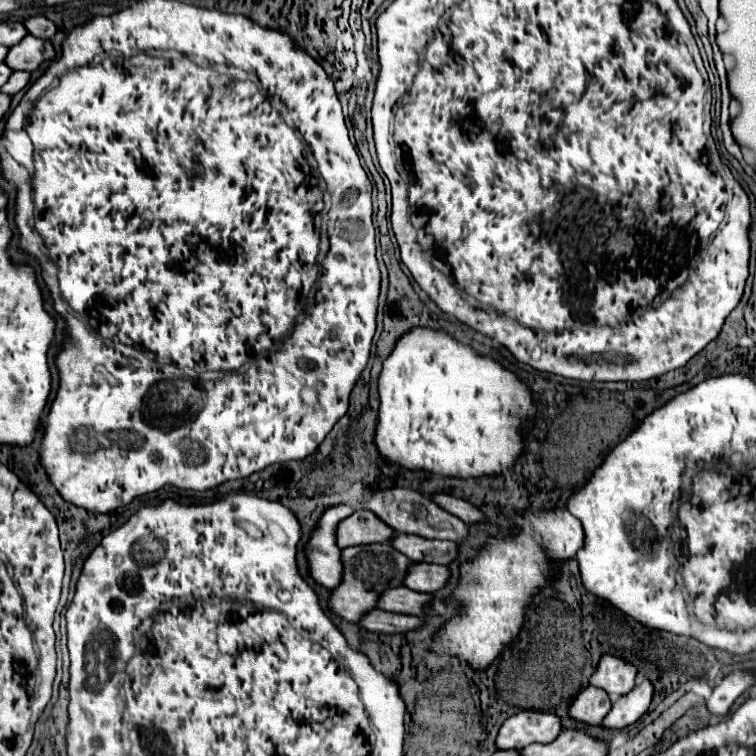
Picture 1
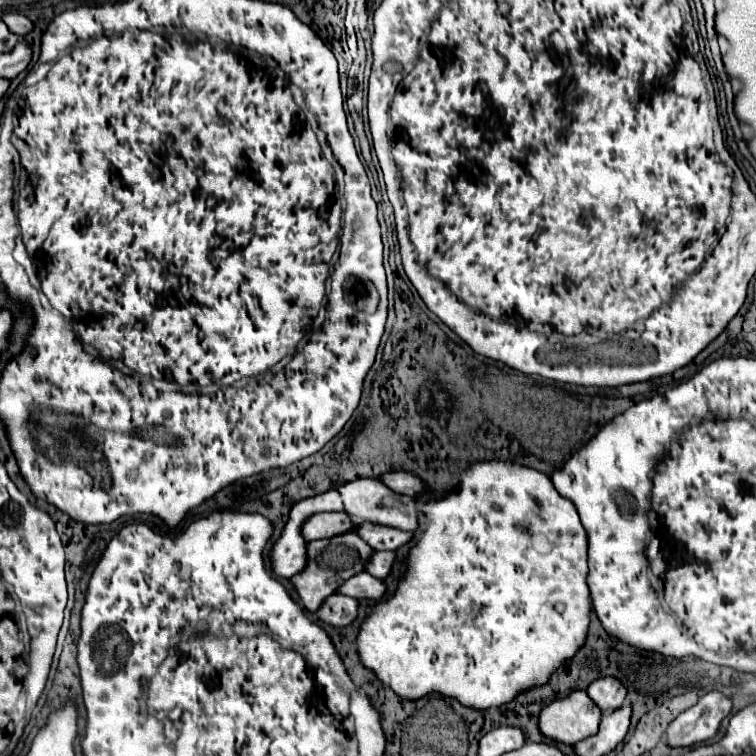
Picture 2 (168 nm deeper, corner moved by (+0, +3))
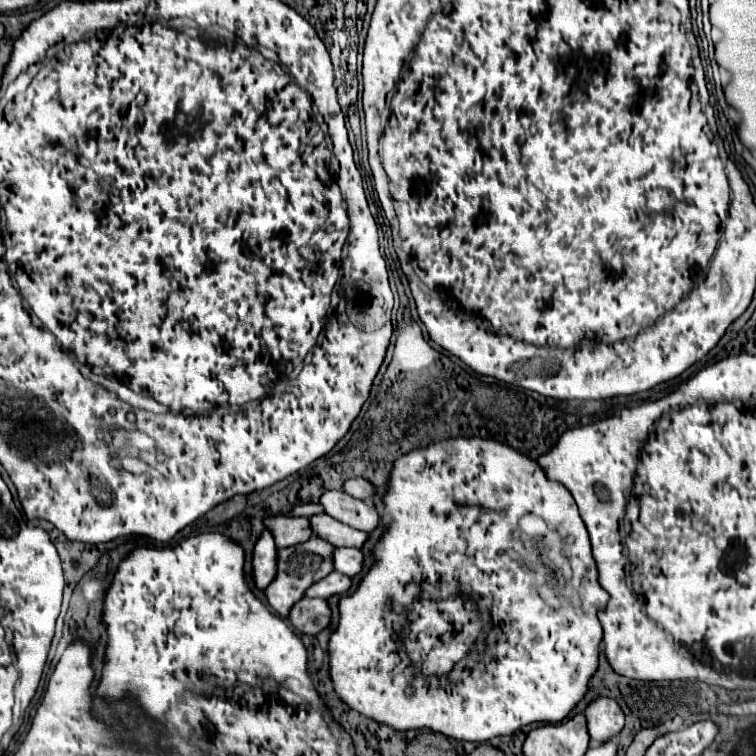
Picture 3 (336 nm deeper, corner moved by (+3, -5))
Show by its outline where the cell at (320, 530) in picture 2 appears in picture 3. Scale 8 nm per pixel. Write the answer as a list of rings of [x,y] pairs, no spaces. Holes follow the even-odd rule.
[[[269,517],[265,519],[265,527],[273,531],[277,547],[293,547],[295,543],[305,543],[315,535],[307,517]]]

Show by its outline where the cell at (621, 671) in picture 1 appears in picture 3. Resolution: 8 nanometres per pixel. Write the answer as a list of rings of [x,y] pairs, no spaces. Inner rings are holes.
[[[597,697],[585,709],[587,729],[591,735],[591,743],[599,745],[613,739],[623,729],[623,711],[617,701],[609,697]]]

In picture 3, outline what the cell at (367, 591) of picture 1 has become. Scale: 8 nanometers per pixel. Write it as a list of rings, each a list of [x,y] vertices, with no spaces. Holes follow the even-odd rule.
[[[313,537],[313,539],[305,541],[305,543],[299,543],[299,545],[287,547],[287,549],[279,549],[277,579],[271,583],[269,589],[265,589],[265,595],[267,595],[269,605],[277,611],[277,615],[281,619],[285,619],[285,621],[289,619],[289,613],[291,613],[293,605],[303,599],[305,591],[313,583],[325,579],[327,575],[331,575],[335,571],[335,567],[333,567],[333,551],[335,551],[335,547],[329,541],[321,539],[321,537]]]

